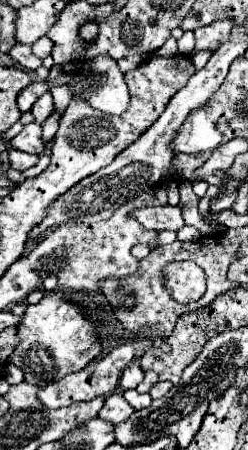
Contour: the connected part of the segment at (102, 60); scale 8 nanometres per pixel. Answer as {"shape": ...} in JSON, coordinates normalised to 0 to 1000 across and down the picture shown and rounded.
{"shape":[[[399,120],[375,129],[359,156],[391,156],[399,164],[278,187],[294,213],[335,213],[375,240],[423,253],[496,253],[520,236],[520,204],[472,138],[431,120]]]}

